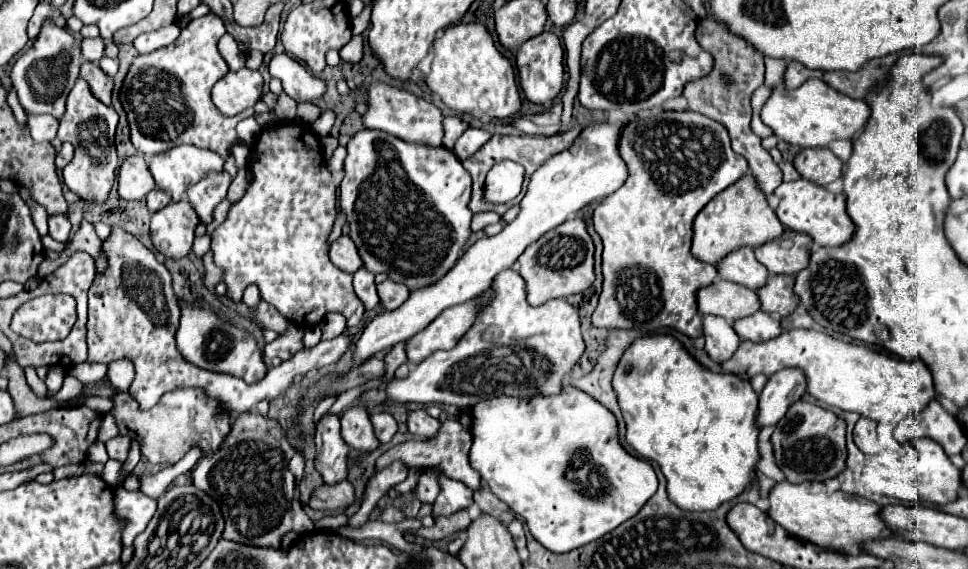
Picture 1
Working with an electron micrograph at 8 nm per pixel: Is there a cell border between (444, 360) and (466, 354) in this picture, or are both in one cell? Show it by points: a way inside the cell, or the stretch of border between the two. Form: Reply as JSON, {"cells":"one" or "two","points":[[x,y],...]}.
{"cells":"one","points":[[455,358]]}

